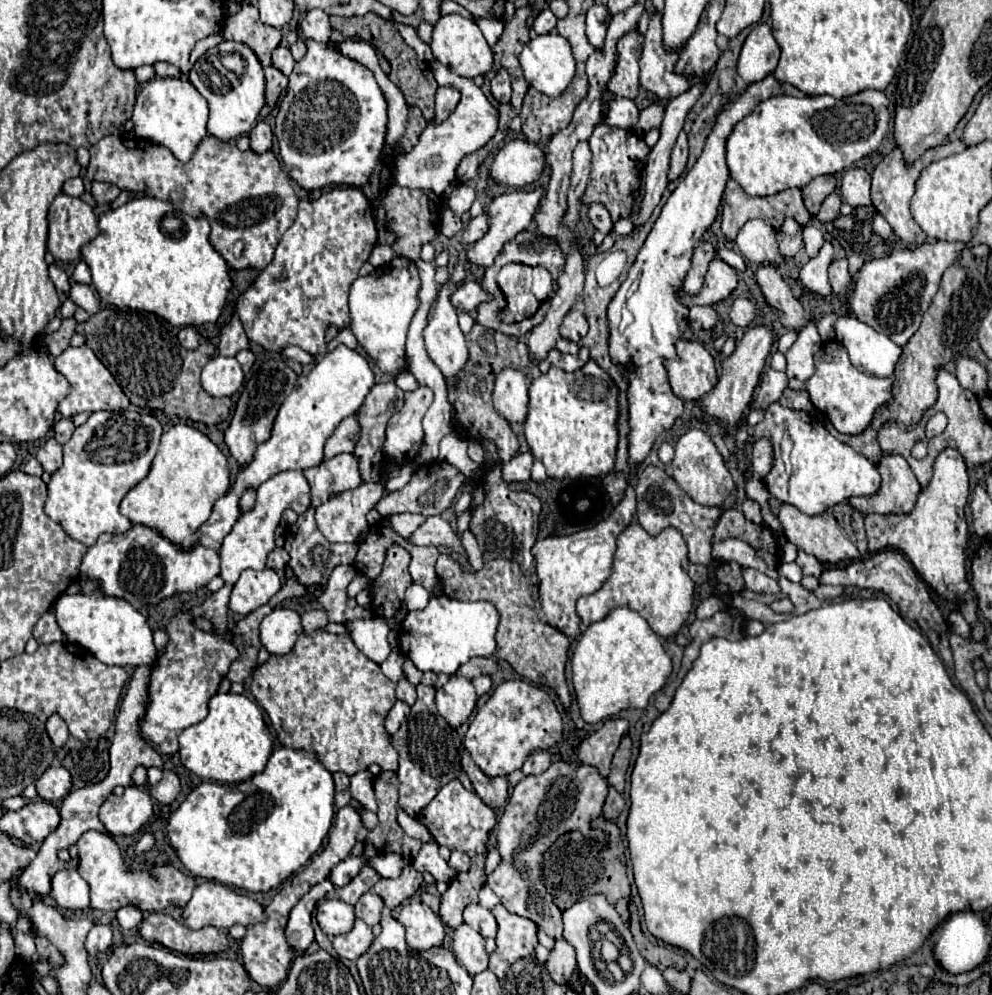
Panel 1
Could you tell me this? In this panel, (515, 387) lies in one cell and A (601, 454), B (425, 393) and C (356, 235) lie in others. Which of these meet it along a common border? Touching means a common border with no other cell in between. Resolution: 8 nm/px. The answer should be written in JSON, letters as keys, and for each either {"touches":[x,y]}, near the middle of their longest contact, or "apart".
{"A":{"touches":[527,405]},"B":"apart","C":"apart"}

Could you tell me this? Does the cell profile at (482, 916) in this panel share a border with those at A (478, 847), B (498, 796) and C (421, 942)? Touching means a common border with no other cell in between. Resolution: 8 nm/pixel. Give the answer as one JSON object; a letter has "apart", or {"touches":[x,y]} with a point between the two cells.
{"A":"apart","B":"apart","C":"apart"}

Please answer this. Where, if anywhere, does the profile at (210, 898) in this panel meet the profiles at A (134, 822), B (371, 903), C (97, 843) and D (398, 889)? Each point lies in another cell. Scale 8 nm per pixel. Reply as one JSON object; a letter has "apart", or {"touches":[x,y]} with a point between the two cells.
{"A":"apart","B":"apart","C":{"touches":[190,895]},"D":"apart"}

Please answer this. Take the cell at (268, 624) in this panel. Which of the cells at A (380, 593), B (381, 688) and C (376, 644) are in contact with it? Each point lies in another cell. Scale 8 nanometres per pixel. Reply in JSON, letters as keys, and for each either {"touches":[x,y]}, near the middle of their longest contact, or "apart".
{"A":"apart","B":{"touches":[290,650]},"C":"apart"}

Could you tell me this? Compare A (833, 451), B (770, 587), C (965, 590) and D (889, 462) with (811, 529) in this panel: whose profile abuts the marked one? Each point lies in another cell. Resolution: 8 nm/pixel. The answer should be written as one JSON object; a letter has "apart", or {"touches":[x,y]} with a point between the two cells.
{"A":{"touches":[802,511]},"B":"apart","C":{"touches":[865,534]},"D":{"touches":[854,508]}}

